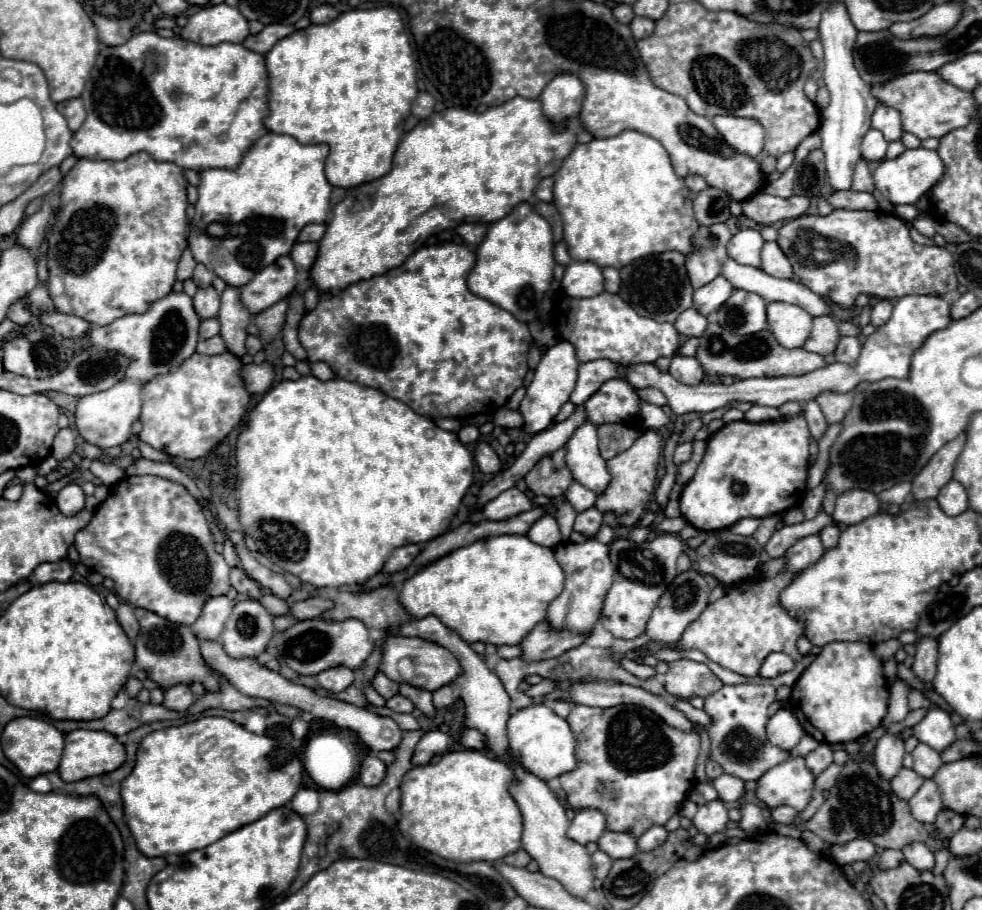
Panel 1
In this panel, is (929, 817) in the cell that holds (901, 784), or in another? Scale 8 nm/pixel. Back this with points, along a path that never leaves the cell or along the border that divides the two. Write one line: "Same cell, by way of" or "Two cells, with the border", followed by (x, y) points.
Two cells, with the border (908, 802), (917, 793), (917, 790), (920, 789), (922, 785), (924, 785), (924, 781), (926, 781), (926, 779)

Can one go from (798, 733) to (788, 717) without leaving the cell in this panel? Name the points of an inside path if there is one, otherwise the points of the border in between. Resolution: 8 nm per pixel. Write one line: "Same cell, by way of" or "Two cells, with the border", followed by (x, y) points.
Same cell, by way of (793, 725)

